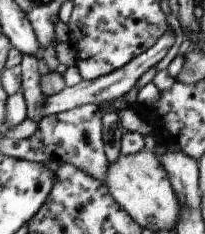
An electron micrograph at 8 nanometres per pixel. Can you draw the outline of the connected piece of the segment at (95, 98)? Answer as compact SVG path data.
M168 30L162 33L162 36L143 53L138 56L132 57L124 66L118 70L113 70L107 75L99 76L91 81L80 81L78 84L71 87L64 87L56 94L45 96L42 99L42 117L55 115L82 105L102 105L103 103L110 103L113 100L120 99L136 84L138 78L142 73L145 73L150 67L155 64L166 54L166 51L172 46L174 42L174 33Z

